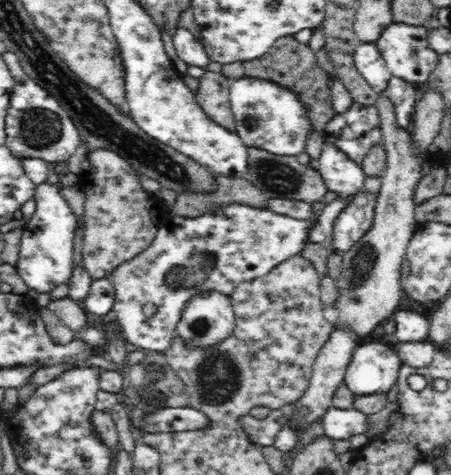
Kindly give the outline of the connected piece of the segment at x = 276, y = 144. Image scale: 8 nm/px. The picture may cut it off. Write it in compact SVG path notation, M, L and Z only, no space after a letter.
M243 77L231 79L229 85L229 102L236 122L237 136L248 147L262 149L280 156L297 156L305 151L307 135L312 130L312 125L306 116L306 107L300 102L297 94L281 85L257 77Z

